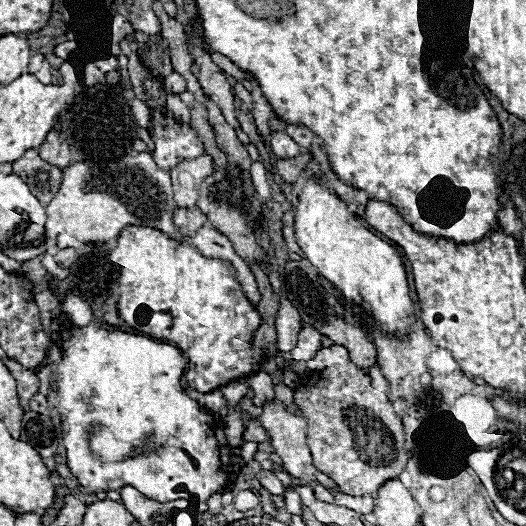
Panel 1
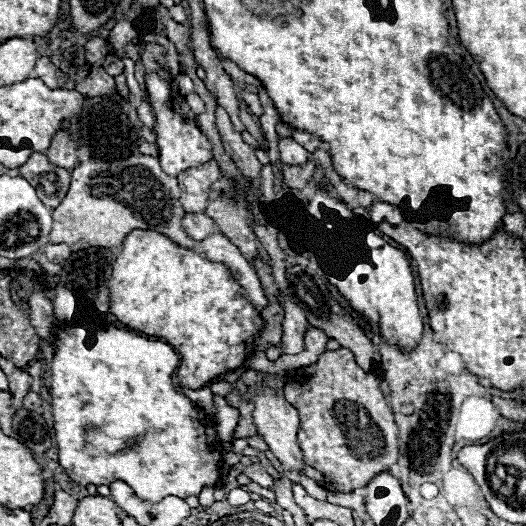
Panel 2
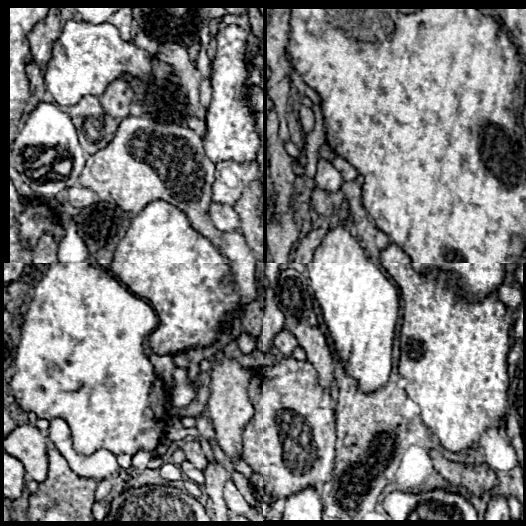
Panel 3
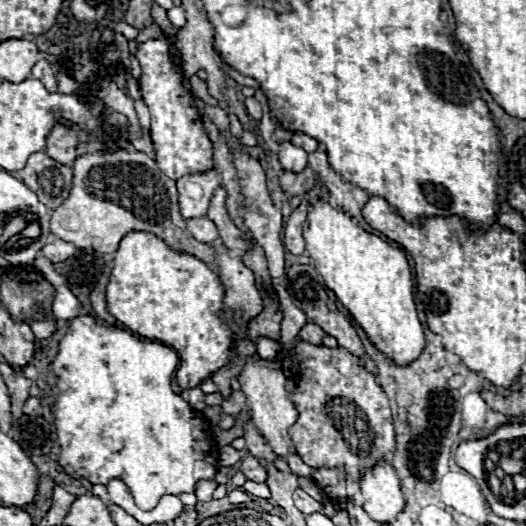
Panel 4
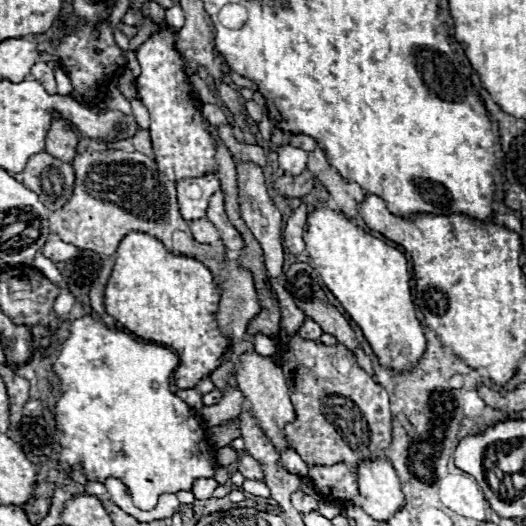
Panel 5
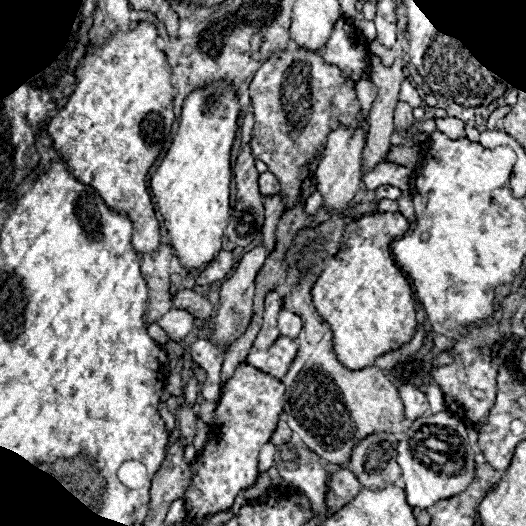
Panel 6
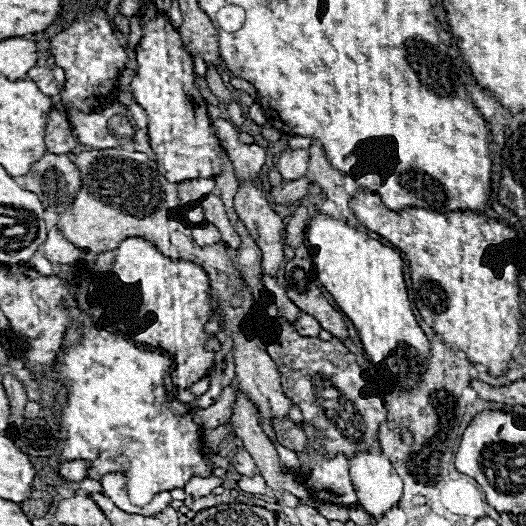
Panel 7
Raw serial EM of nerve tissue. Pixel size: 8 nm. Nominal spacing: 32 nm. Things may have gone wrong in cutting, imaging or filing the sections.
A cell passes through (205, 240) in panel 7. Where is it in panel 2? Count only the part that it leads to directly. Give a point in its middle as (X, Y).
(198, 226)

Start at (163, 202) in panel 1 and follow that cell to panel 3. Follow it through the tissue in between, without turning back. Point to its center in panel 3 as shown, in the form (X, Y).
(132, 171)

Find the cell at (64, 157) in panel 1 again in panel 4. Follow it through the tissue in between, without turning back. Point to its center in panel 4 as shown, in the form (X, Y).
(61, 143)

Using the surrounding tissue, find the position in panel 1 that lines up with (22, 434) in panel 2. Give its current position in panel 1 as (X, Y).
(29, 438)

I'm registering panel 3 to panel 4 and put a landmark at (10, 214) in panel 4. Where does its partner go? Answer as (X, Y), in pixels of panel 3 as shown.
(47, 146)

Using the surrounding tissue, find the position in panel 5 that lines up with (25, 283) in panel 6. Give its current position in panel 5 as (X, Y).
(436, 98)

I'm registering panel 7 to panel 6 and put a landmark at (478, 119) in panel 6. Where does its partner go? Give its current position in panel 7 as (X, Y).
(186, 510)

